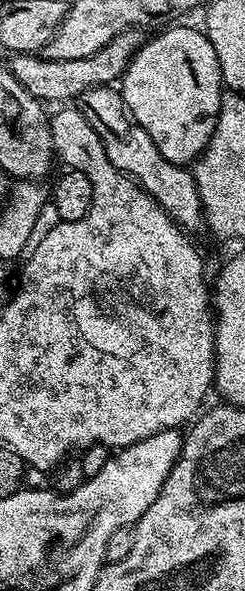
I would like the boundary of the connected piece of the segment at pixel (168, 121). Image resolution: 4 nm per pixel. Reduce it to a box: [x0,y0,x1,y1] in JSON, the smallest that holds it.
[120,25,224,165]

